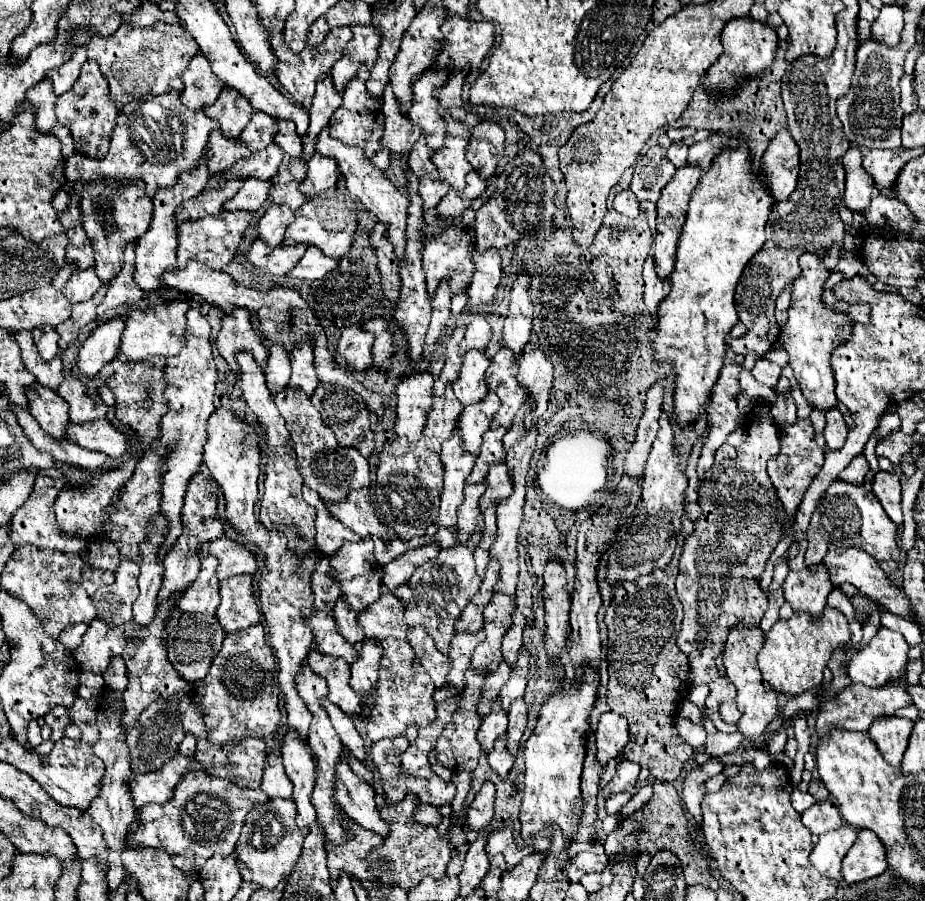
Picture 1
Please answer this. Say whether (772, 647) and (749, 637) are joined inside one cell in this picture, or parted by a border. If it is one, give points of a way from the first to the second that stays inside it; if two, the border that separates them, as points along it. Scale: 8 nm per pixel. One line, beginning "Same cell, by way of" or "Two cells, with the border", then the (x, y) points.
Two cells, with the border (764, 633), (761, 651), (757, 656), (758, 665), (763, 678), (771, 684), (773, 690), (780, 697)

